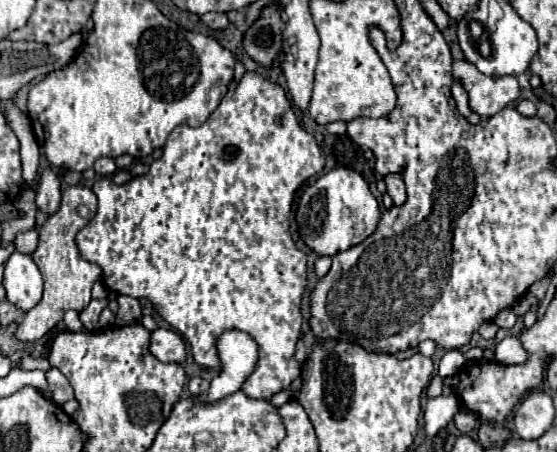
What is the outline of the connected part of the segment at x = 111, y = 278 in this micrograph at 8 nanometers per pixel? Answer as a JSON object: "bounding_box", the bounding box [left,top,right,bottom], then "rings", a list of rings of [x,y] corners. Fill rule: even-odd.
{"bounding_box":[76,72,324,400],"rings":[[[246,72],[242,76],[242,80],[238,84],[234,84],[228,94],[222,98],[220,106],[208,116],[208,120],[198,126],[176,126],[164,146],[164,156],[160,158],[160,162],[154,162],[150,166],[150,172],[134,178],[122,186],[116,186],[110,178],[100,178],[94,182],[94,194],[98,196],[98,212],[96,216],[78,232],[76,236],[76,246],[80,250],[80,256],[88,262],[94,262],[102,268],[102,282],[106,288],[110,288],[116,294],[126,294],[132,298],[146,298],[152,302],[154,310],[158,312],[158,316],[162,316],[176,332],[180,332],[184,336],[184,340],[190,344],[192,348],[192,356],[196,360],[196,364],[204,366],[204,368],[212,368],[218,370],[220,368],[220,358],[218,358],[218,350],[216,350],[216,340],[228,332],[228,330],[240,330],[250,334],[256,344],[258,344],[258,364],[254,368],[254,372],[244,380],[242,384],[242,392],[250,398],[262,398],[262,400],[270,400],[272,394],[280,392],[280,390],[288,390],[290,384],[300,376],[300,368],[302,364],[294,358],[294,348],[296,348],[296,340],[298,340],[298,332],[302,326],[302,312],[300,312],[300,304],[302,304],[302,296],[308,284],[308,256],[306,252],[298,250],[292,234],[290,234],[290,212],[292,212],[292,204],[294,204],[294,196],[298,192],[298,188],[312,176],[316,176],[318,172],[324,170],[324,152],[318,146],[316,138],[312,134],[308,134],[296,114],[292,104],[286,98],[286,92],[282,90],[282,86],[270,78],[264,78],[256,72]],[[228,146],[236,146],[234,158],[226,158],[228,154]]]}

